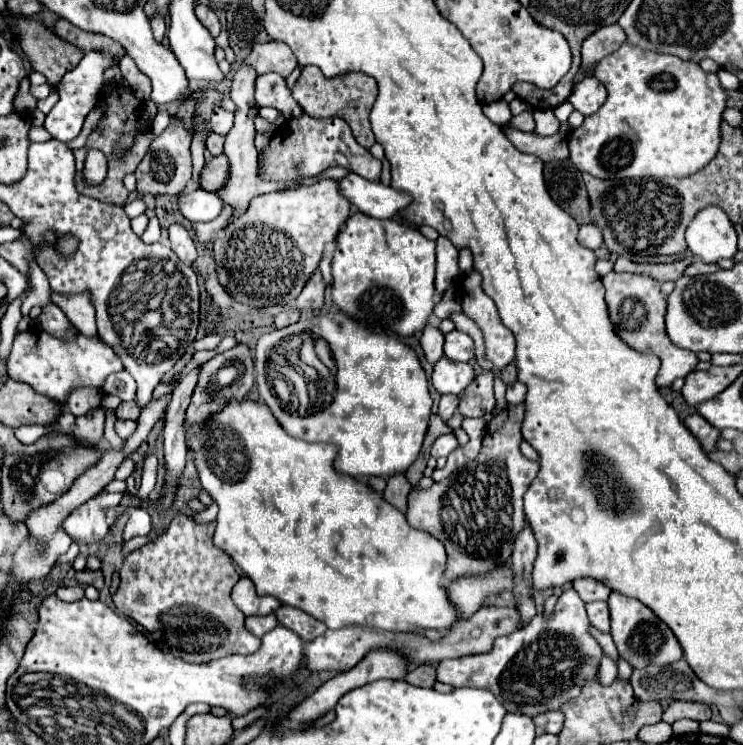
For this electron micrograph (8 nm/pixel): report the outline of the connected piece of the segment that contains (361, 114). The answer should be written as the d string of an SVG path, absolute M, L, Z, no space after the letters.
M304 66L298 80L294 82L294 88L292 88L294 100L302 106L302 110L308 116L312 116L312 118L338 116L338 118L346 120L346 124L354 132L354 138L364 148L372 148L374 142L376 142L372 128L370 128L370 120L368 120L370 110L372 110L374 100L376 100L376 92L378 92L376 80L362 74L362 72L350 72L350 74L336 76L336 78L324 78L320 68L316 68L316 66Z

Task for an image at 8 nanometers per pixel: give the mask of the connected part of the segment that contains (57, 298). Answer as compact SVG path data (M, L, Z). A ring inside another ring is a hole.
M51 293L52 303L60 306L64 314L70 318L76 328L88 336L88 338L98 338L96 334L96 322L94 322L94 306L90 304L88 294L76 294L76 296L64 296Z

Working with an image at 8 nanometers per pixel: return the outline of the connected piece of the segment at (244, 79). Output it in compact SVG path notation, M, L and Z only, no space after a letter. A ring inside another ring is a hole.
M242 66L236 72L234 80L232 80L232 92L230 92L230 98L236 104L234 126L228 132L226 144L224 144L224 152L228 154L228 160L230 160L230 178L228 178L226 186L224 186L224 190L218 192L218 196L224 200L224 204L232 204L234 206L234 218L240 216L248 208L248 202L254 196L260 196L264 192L274 192L274 190L282 188L282 182L264 182L264 180L260 180L256 176L258 152L254 148L254 136L256 136L254 118L258 116L260 108L256 106L256 100L254 100L254 80L256 80L256 72L250 66Z

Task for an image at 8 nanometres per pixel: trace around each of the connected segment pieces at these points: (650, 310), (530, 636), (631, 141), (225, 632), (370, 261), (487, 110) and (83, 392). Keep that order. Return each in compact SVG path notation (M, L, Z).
M610 272L602 278L604 288L606 288L606 306L608 306L608 316L614 324L616 334L634 350L638 352L652 352L662 360L660 372L656 376L656 386L666 388L670 386L676 378L684 378L690 374L696 364L698 356L692 350L678 348L676 344L670 342L666 328L664 328L664 314L666 314L666 296L660 292L660 284L648 276L638 276L638 274L618 274Z
M566 590L560 594L550 616L536 614L520 630L498 638L494 648L486 654L442 660L436 672L438 682L454 688L468 686L490 690L508 712L518 710L518 714L534 718L544 712L562 710L564 704L578 698L584 682L596 678L602 654L598 640L590 634L584 602L576 590Z
M622 44L616 52L598 62L596 78L604 82L608 98L592 116L586 116L582 126L570 130L568 150L570 162L580 170L600 180L614 178L684 178L702 170L716 154L720 144L720 122L726 108L726 92L718 76L700 70L698 64L684 62L676 56L656 54Z
M176 516L164 534L126 556L120 568L120 590L114 594L114 606L128 618L142 624L162 650L190 662L210 662L228 654L254 654L260 648L260 638L248 634L244 628L246 616L230 598L232 586L240 576L232 558L212 542L214 530L216 520L200 524L192 516Z
M360 212L352 214L344 228L338 234L338 246L332 258L332 302L346 312L358 324L370 328L378 334L388 334L396 338L412 336L418 330L424 330L432 310L434 310L434 270L436 270L436 244L424 238L414 226L394 222L394 220L376 220Z
M496 100L496 102L492 102L492 104L484 104L484 114L486 114L494 124L498 124L498 126L506 124L508 118L512 116L512 114L510 114L510 108L508 108L508 104L506 104L504 100Z
M82 386L82 388L70 390L70 394L68 394L68 410L74 416L82 416L88 410L98 408L100 402L102 402L102 390L98 390L98 388L84 388Z

